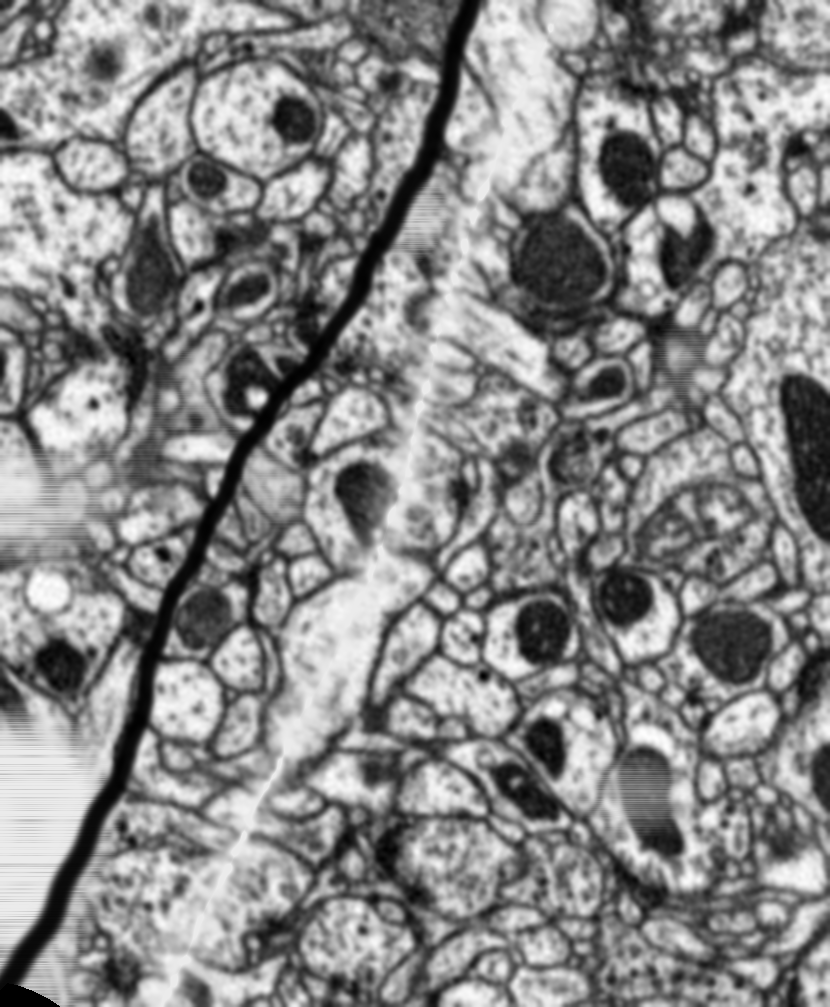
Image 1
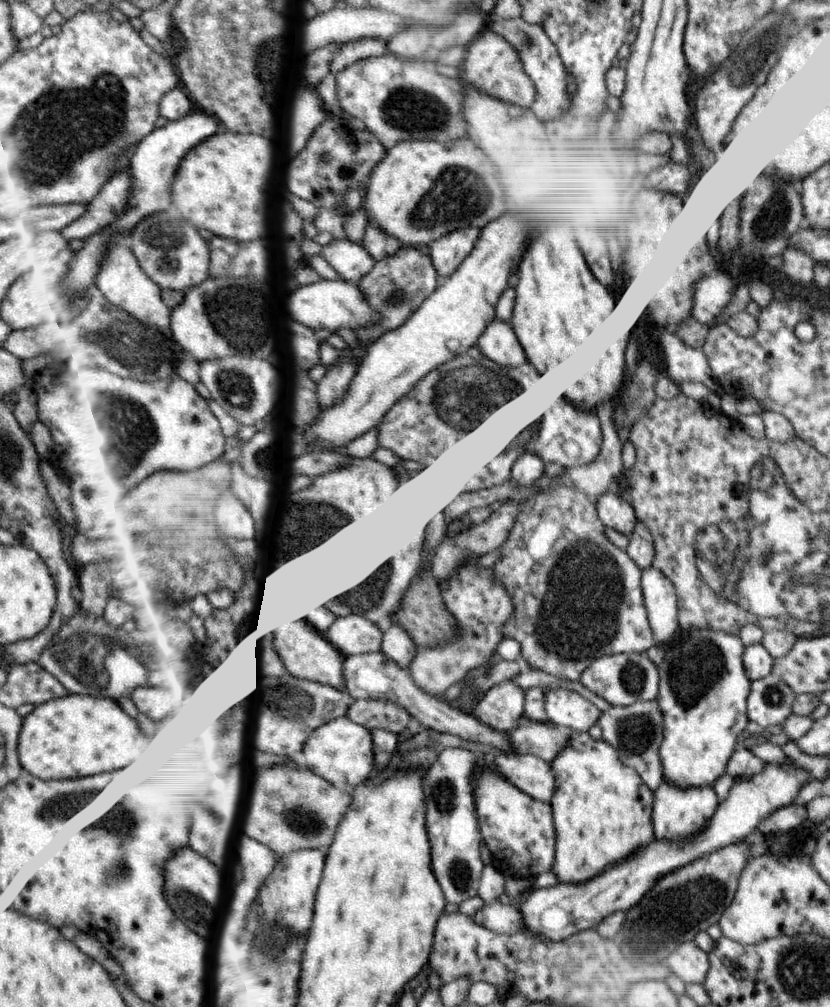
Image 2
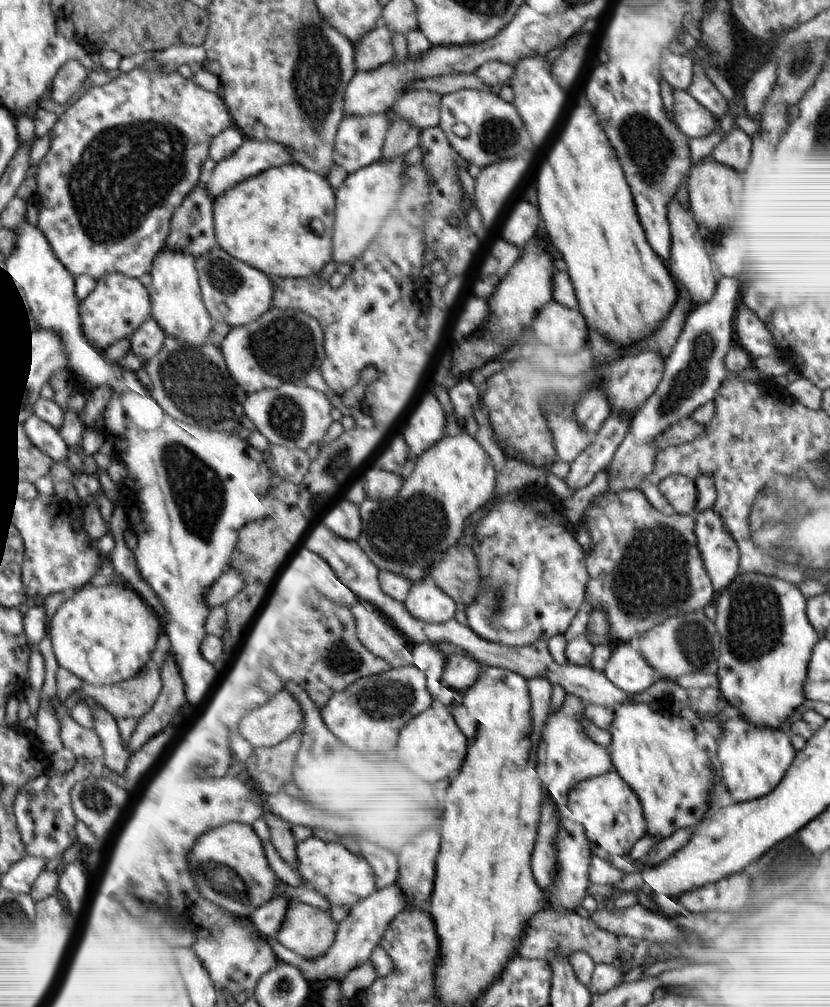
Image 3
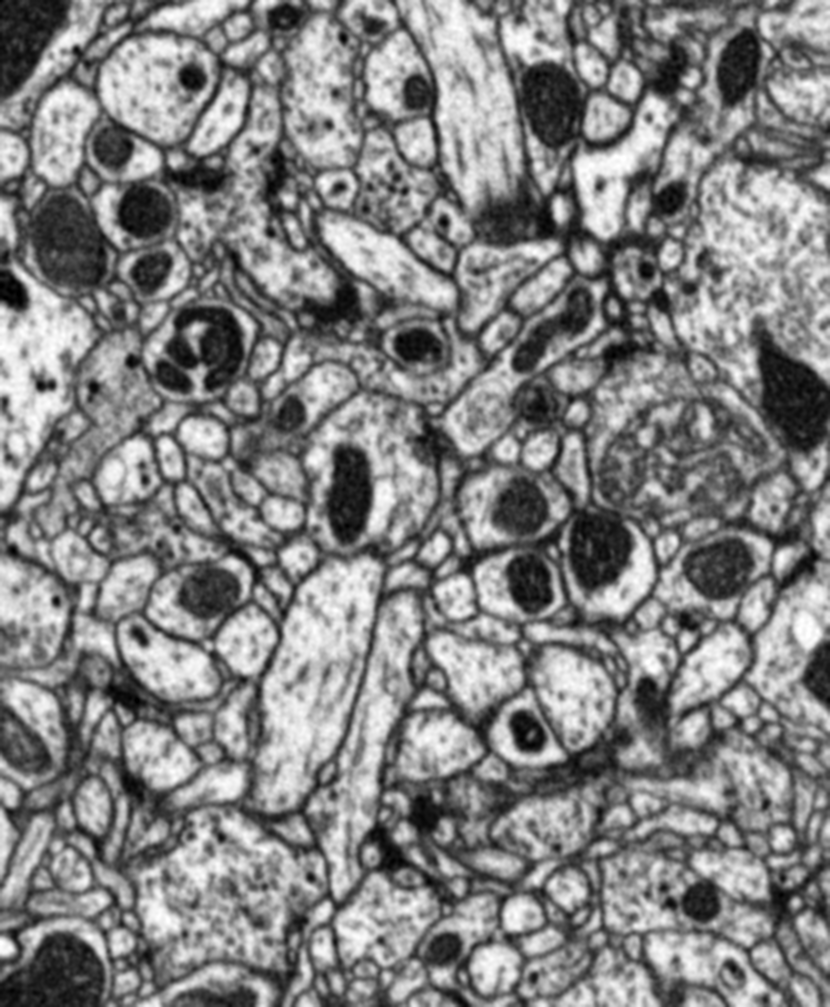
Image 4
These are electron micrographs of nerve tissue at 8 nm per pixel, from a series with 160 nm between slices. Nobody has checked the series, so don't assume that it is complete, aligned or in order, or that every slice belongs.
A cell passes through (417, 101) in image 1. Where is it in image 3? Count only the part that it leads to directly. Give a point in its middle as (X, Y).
(455, 245)

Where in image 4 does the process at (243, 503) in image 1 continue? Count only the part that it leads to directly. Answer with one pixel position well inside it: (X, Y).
(247, 486)

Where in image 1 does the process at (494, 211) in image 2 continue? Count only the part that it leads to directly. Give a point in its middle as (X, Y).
(462, 119)

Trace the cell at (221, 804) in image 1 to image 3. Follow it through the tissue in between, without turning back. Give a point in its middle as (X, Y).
(358, 935)

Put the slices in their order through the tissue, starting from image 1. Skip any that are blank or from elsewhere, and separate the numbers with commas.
1, 4, 3, 2

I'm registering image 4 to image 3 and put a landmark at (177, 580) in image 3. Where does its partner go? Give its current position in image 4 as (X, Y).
(10, 419)

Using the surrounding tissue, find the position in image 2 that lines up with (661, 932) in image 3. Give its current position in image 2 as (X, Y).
(553, 937)

